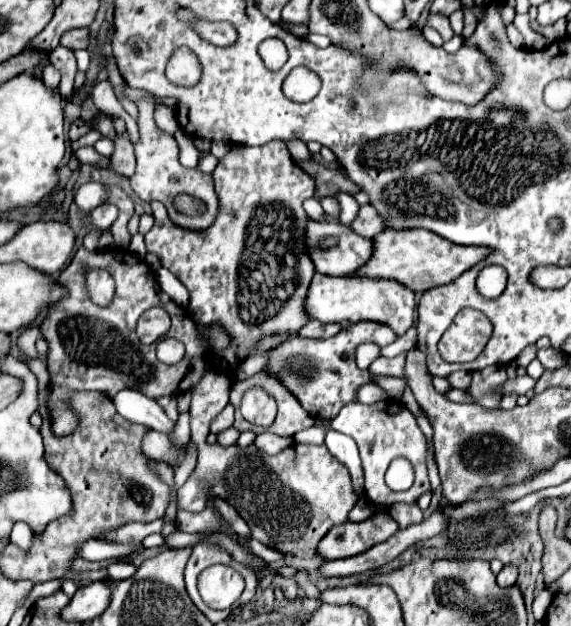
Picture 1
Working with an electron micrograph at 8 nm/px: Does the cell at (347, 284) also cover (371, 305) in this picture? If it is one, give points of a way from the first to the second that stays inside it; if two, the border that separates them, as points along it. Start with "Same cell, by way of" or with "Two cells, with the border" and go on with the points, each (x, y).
Same cell, by way of (360, 293)

